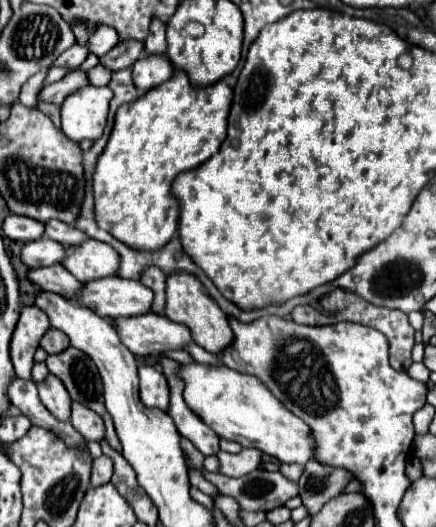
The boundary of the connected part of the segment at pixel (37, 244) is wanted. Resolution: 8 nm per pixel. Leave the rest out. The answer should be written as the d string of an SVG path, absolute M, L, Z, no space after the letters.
M41 237L37 241L31 241L21 251L21 261L27 267L49 267L57 265L67 257L67 247L63 243L57 243L53 239Z

